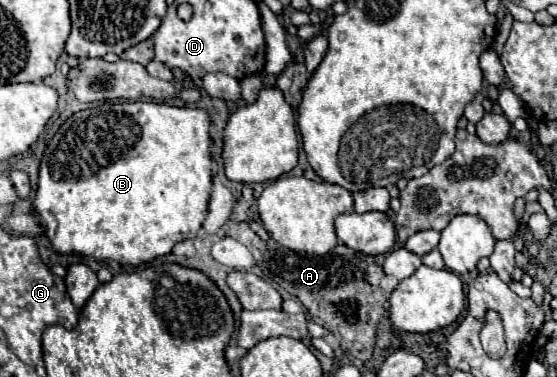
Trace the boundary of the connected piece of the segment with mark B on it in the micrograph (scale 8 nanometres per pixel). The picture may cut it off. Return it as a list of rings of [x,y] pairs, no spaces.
[[[128,101],[128,103],[102,103],[100,107],[86,109],[74,113],[52,137],[48,143],[42,163],[40,163],[40,175],[38,175],[38,191],[34,197],[34,213],[44,227],[44,235],[50,241],[50,247],[56,253],[62,255],[82,255],[82,257],[94,257],[96,261],[114,259],[118,263],[126,265],[142,265],[146,261],[152,261],[156,257],[168,255],[172,247],[178,241],[192,239],[198,235],[202,221],[208,213],[208,197],[212,187],[212,175],[210,175],[210,119],[204,109],[190,109],[190,107],[170,107],[164,103],[148,103],[148,101]]]

